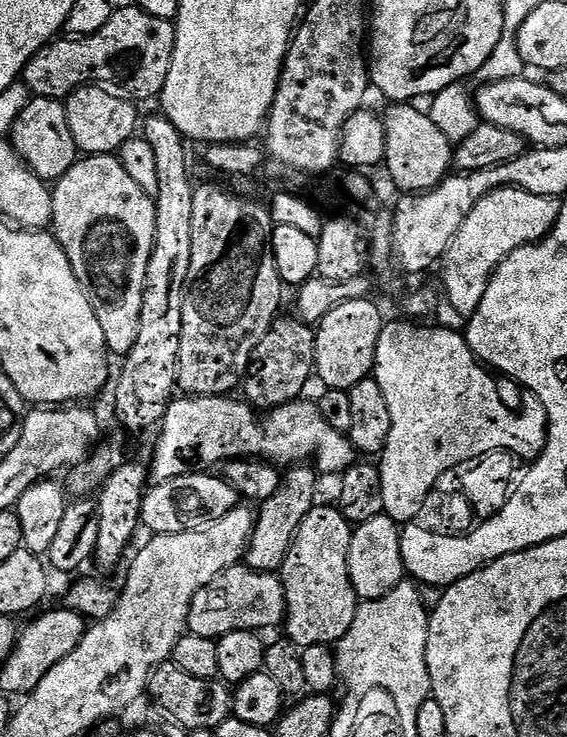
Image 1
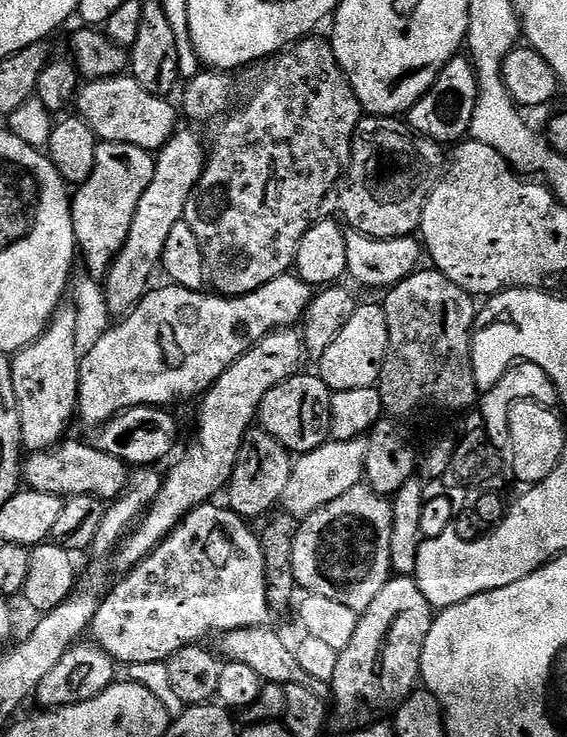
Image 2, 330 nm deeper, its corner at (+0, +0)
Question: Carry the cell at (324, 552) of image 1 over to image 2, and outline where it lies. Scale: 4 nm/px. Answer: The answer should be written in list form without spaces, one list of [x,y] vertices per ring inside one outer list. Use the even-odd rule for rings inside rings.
[[[364,482],[354,486],[354,490],[346,490],[342,498],[334,498],[334,502],[303,517],[297,527],[294,541],[294,578],[297,585],[305,593],[342,602],[342,606],[350,606],[350,610],[357,614],[364,612],[393,575],[390,562],[390,534],[393,530],[394,514],[389,497],[380,496]]]

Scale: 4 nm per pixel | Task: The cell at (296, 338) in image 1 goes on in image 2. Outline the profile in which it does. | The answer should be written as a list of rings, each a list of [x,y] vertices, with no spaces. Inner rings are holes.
[[[253,427],[246,434],[244,444],[238,454],[238,462],[228,480],[226,489],[226,496],[228,495],[227,507],[249,522],[255,521],[255,516],[265,515],[264,517],[267,517],[283,499],[286,482],[290,482],[293,463],[293,457],[287,448],[283,448],[263,428]]]

